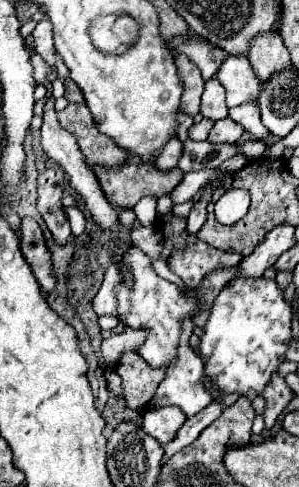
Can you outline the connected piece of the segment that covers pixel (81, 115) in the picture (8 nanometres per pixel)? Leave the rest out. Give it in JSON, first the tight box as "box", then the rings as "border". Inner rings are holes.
{"box":[58,102,128,168],"border":[[[70,102],[62,112],[58,112],[58,120],[60,126],[78,140],[78,146],[84,152],[88,164],[114,168],[128,160],[124,150],[120,150],[110,138],[96,130],[86,102]]]}

